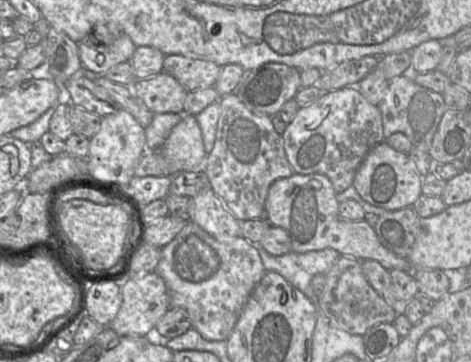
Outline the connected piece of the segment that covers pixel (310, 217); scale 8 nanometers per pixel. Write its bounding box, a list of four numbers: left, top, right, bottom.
[265,173,412,271]

